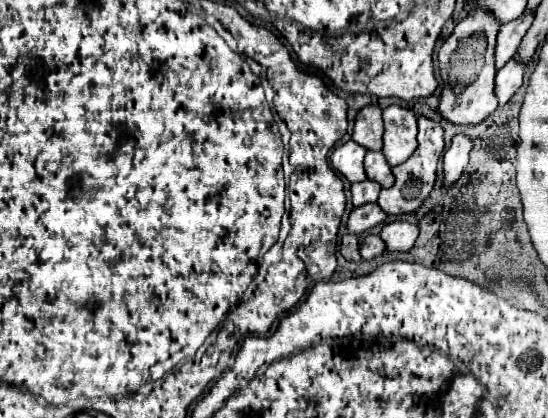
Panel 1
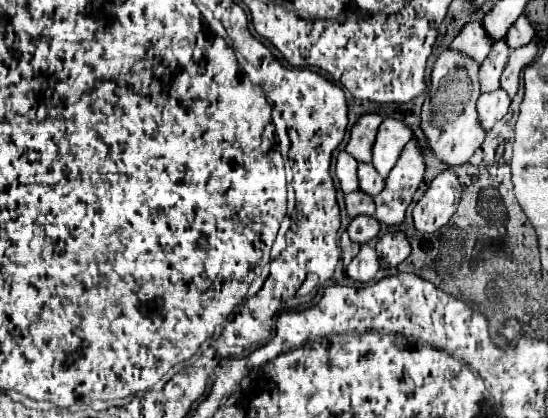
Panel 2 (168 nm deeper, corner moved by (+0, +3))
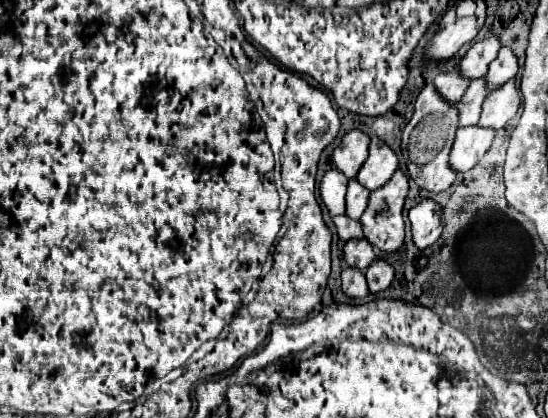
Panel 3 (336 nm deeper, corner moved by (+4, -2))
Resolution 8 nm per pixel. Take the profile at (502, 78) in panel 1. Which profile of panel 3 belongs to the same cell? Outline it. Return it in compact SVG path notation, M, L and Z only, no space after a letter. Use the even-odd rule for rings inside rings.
M480 125L460 127L450 151L452 167L456 167L456 171L460 173L472 169L492 145L494 135L496 135L494 127L480 127Z

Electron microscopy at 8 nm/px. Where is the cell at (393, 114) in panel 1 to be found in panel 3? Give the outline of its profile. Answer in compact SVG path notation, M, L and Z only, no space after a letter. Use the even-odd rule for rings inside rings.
M372 135L370 141L370 155L364 161L360 173L356 175L356 179L370 191L378 189L384 185L384 181L388 181L392 177L392 173L398 169L398 157L396 153L390 149L390 145L386 141L382 141L380 137Z

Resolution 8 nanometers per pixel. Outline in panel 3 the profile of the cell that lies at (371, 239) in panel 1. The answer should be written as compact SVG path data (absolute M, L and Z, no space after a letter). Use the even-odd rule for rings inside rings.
M344 267L342 269L342 291L354 299L366 297L370 291L368 291L368 283L366 283L364 273L356 267Z

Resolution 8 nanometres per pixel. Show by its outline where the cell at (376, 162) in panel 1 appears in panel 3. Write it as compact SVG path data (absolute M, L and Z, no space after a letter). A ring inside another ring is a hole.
M350 179L346 195L346 215L350 215L352 219L360 219L368 205L368 195L370 195L368 189L364 189L356 179Z

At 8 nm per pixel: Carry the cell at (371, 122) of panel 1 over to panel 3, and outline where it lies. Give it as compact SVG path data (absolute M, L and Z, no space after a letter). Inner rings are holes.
M358 129L348 131L342 137L342 143L332 153L334 167L338 167L346 177L354 177L368 157L368 145L370 137L366 133Z

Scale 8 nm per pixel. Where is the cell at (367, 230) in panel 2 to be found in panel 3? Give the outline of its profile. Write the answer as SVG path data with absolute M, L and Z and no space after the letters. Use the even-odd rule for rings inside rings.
M350 239L346 245L344 245L344 261L346 265L350 267L358 267L358 269L366 269L372 261L376 259L376 253L374 253L374 247L368 239Z

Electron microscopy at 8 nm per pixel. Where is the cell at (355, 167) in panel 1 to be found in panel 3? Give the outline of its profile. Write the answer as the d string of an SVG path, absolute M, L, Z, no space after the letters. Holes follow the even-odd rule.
M336 167L326 171L326 175L322 177L320 195L332 215L340 215L346 211L346 201L344 201L346 185L348 185L348 179Z

